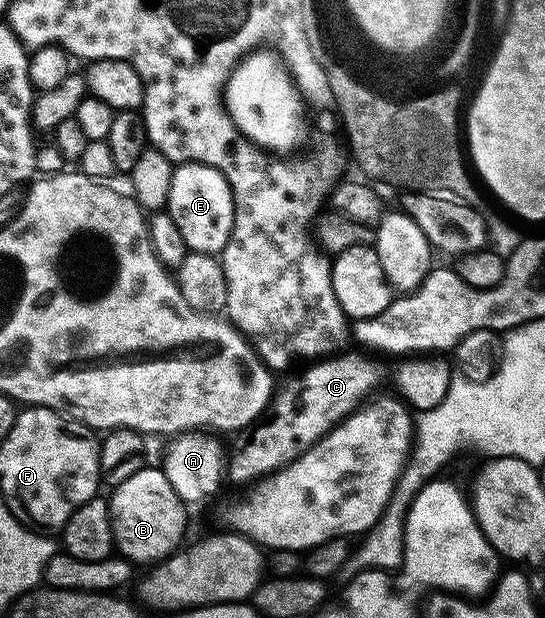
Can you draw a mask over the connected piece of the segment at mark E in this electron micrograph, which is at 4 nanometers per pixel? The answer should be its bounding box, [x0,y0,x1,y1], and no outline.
[166,162,234,255]

